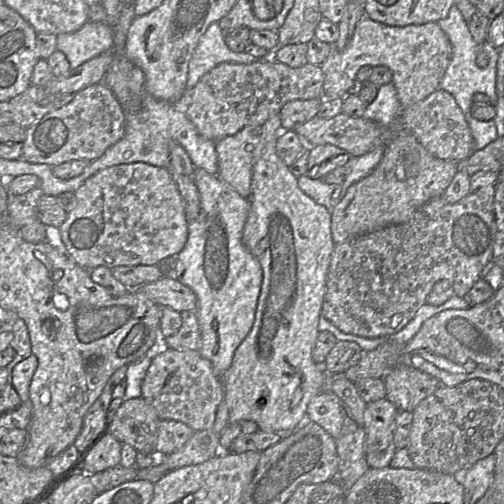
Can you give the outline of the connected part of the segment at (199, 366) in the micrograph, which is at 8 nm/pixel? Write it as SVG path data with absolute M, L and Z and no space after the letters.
M167 350L152 360L141 385L142 398L151 405L161 420L179 421L194 431L213 429L219 404L224 400L222 379L215 373L209 360L196 350Z

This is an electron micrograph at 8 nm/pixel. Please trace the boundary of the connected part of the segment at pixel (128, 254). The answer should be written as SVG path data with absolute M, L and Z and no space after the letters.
M142 162L112 166L90 176L74 194L77 205L58 229L68 254L85 269L99 266L109 269L118 266L153 266L164 258L178 255L186 245L188 221L183 201L171 172L166 168Z

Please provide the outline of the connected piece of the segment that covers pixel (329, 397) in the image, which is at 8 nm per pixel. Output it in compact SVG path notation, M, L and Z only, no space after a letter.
M321 392L307 406L307 420L317 423L334 439L344 424L343 408L339 398L331 392Z

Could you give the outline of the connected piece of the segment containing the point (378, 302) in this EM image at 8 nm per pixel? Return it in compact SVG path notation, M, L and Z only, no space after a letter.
M479 171L470 176L469 193L457 203L447 203L442 195L423 204L404 223L390 225L335 244L327 274L321 316L343 333L377 338L395 334L406 326L418 309L426 304L428 294L438 281L449 281L454 295L464 297L481 278L483 268L493 259L496 234L494 194L497 183L497 172Z

